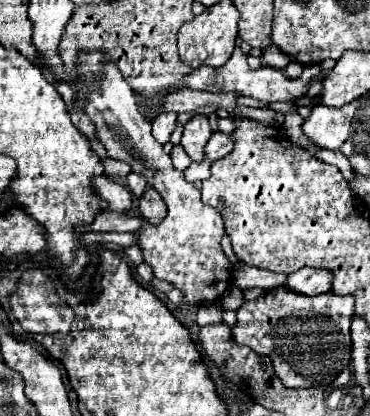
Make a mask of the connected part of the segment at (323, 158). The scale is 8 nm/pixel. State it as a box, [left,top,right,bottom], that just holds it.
[308,146,354,182]

